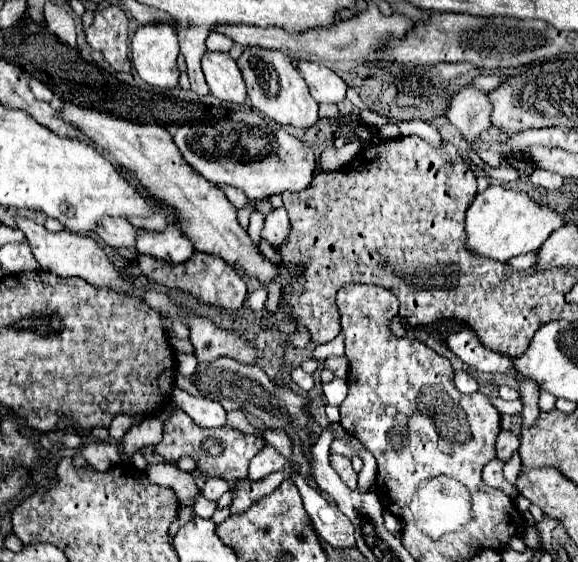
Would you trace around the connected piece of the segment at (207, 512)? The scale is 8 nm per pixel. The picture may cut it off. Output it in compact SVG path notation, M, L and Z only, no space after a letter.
M195 496L195 504L193 504L193 510L195 510L195 514L199 514L201 518L211 518L213 516L213 512L215 512L215 508L217 508L217 504L215 502L211 502L211 500L207 500L205 496Z

